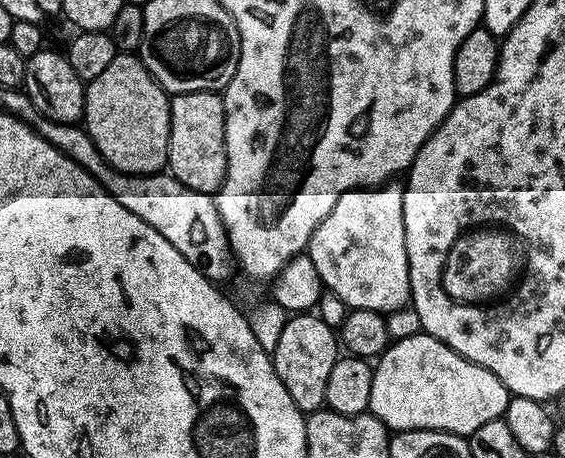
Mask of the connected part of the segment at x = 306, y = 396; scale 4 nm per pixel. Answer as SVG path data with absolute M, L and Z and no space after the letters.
M295 313L288 318L285 329L281 329L281 338L277 341L273 358L277 377L281 377L281 385L285 385L289 397L293 397L293 405L297 405L299 411L310 413L324 406L329 372L340 357L341 344L336 328L325 325L318 314Z

